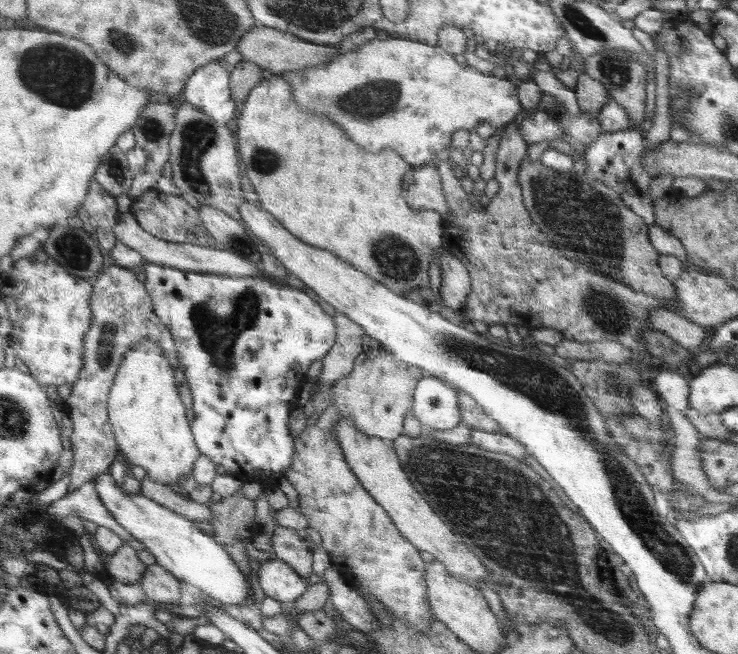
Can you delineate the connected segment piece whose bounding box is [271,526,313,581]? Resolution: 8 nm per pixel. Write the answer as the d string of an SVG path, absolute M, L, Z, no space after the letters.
M277 526L271 540L272 553L276 555L276 559L286 562L304 580L308 581L308 576L313 576L310 550L294 529Z

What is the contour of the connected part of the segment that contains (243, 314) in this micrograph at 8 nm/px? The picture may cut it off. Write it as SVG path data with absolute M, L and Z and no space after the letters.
M147 263L144 269L156 312L171 327L182 354L181 367L195 396L192 426L202 455L210 456L243 483L246 460L248 482L257 480L252 474L258 474L266 483L264 491L278 486L294 460L294 438L288 430L288 416L306 380L306 368L314 360L327 356L336 342L332 317L298 287L284 288L262 277L201 273L158 263Z

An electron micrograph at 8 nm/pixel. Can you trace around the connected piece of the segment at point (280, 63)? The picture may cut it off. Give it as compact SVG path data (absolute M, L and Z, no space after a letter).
M258 25L247 34L244 34L243 39L235 47L235 50L242 55L243 61L271 70L276 75L283 72L304 70L306 67L314 67L318 64L329 62L329 60L336 58L340 53L337 48L307 42L284 31Z

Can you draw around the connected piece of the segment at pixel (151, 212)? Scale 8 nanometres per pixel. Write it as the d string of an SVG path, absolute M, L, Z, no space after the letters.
M157 188L147 190L131 205L130 212L136 215L140 224L154 236L179 243L196 243L214 247L216 237L208 230L199 209L194 208L181 195L166 194Z

